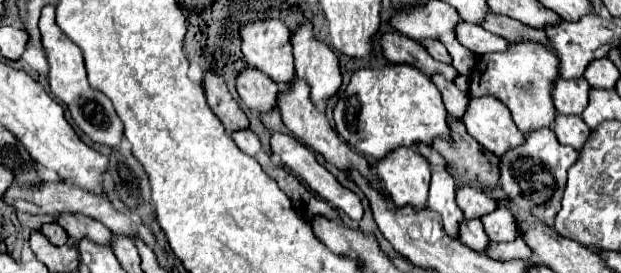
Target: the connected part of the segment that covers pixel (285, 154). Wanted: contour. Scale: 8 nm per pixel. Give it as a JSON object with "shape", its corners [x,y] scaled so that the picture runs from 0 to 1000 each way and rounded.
{"shape":[[[443,484],[440,505],[436,505],[436,549],[440,549],[440,564],[449,571],[449,586],[452,586],[452,601],[456,601],[459,615],[465,615],[465,623],[469,623],[475,645],[481,645],[485,659],[491,659],[494,681],[498,681],[507,711],[514,711],[523,740],[536,747],[539,762],[549,762],[565,806],[581,806],[581,799],[585,799],[585,755],[581,755],[581,733],[575,725],[575,711],[565,703],[562,689],[549,681],[549,674],[543,667],[543,652],[539,652],[523,608],[517,608],[517,601],[507,586],[507,564],[504,564],[494,535],[488,535],[478,505],[472,505],[472,498],[465,498],[465,491],[449,491],[449,484]]]}

